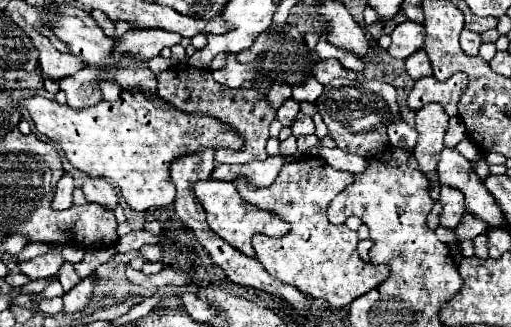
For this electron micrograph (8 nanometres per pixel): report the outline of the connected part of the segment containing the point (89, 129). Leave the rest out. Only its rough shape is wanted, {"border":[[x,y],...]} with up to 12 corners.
{"border":[[123,90],[85,110],[21,100],[131,210],[173,204],[169,166],[239,132]]}

